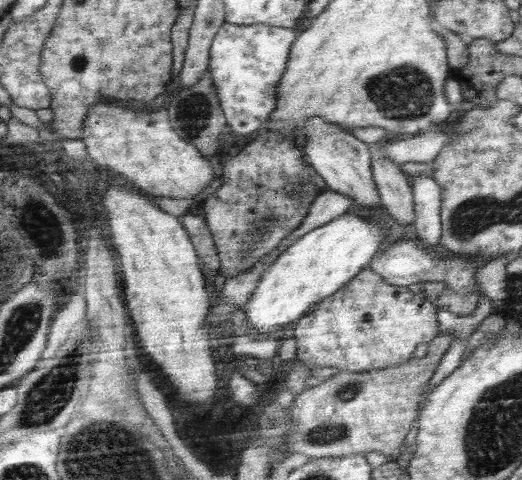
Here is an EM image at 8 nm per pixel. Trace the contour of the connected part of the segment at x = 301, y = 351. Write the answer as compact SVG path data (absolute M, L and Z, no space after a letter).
M367 268L360 272L357 278L350 280L341 291L334 292L327 299L323 299L317 303L317 310L313 310L311 313L306 313L299 319L295 329L293 329L293 336L296 340L296 356L299 358L299 362L303 365L317 365L318 367L335 367L339 371L349 372L370 372L371 370L382 370L389 366L397 366L410 360L415 353L415 349L421 344L421 342L429 343L439 334L439 322L434 302L425 300L422 293L413 294L406 286L393 286L389 284L381 275L375 273L375 271Z

